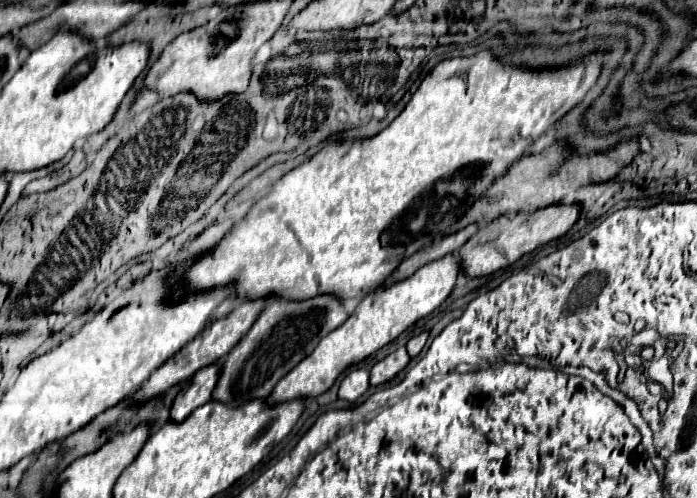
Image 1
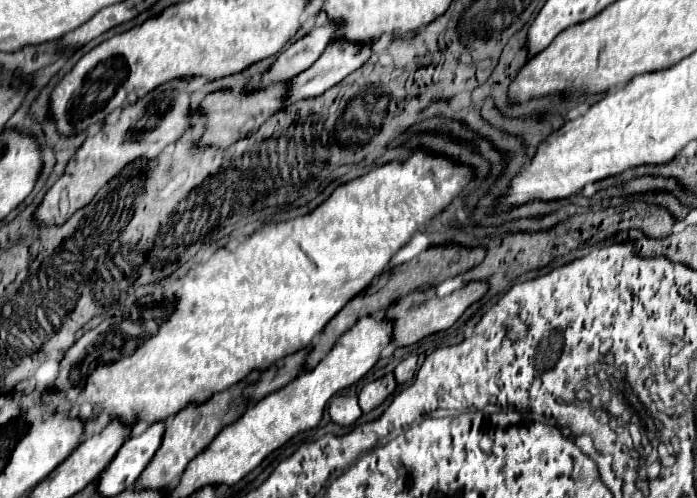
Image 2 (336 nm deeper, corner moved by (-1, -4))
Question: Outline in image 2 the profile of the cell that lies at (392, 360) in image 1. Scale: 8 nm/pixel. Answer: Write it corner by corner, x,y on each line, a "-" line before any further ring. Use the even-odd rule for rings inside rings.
393,373
365,385
359,393
359,407
363,409
363,413
369,413
373,411
375,407
379,407
395,389
395,377

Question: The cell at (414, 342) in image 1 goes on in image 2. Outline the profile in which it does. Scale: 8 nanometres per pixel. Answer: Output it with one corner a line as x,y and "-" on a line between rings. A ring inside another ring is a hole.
411,355
407,357
405,361
401,361
397,367
395,367
395,381
401,385
405,381
409,381
413,375
415,375
415,369
417,369
417,357

